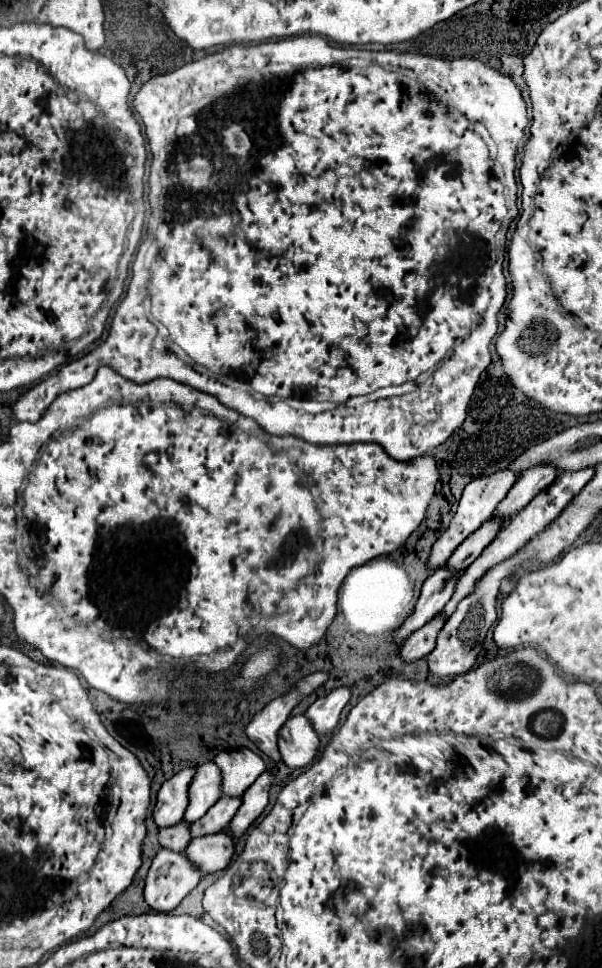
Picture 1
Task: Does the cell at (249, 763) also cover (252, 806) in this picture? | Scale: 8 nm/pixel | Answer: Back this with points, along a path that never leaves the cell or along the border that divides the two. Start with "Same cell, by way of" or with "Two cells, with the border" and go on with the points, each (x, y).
Two cells, with the border (242, 797), (245, 790), (248, 790), (266, 770)

